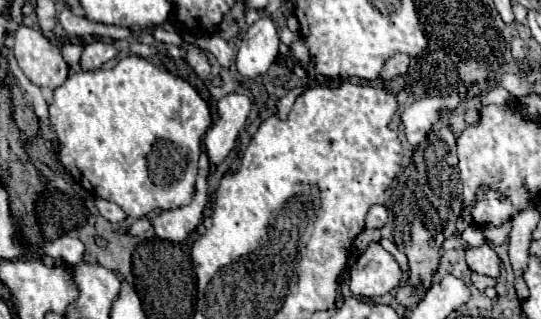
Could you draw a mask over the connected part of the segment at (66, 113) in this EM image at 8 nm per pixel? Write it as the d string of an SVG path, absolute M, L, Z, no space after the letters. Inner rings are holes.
M128 55L108 71L94 69L70 75L54 89L48 115L60 143L58 161L84 189L120 205L128 217L140 219L156 209L168 211L192 201L202 137L212 125L212 113L188 81L154 67L144 57Z

